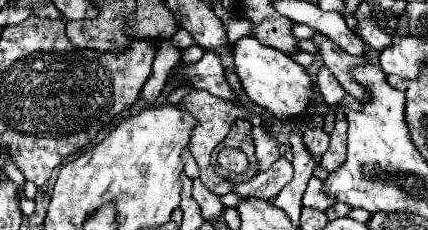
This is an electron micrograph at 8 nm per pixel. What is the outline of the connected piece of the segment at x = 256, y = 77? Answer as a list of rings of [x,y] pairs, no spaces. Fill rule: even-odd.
[[[240,37],[234,47],[234,65],[236,75],[246,91],[246,95],[266,111],[270,111],[278,119],[290,119],[290,117],[308,117],[310,101],[312,101],[312,81],[302,65],[294,63],[290,55],[262,45],[256,37]]]

